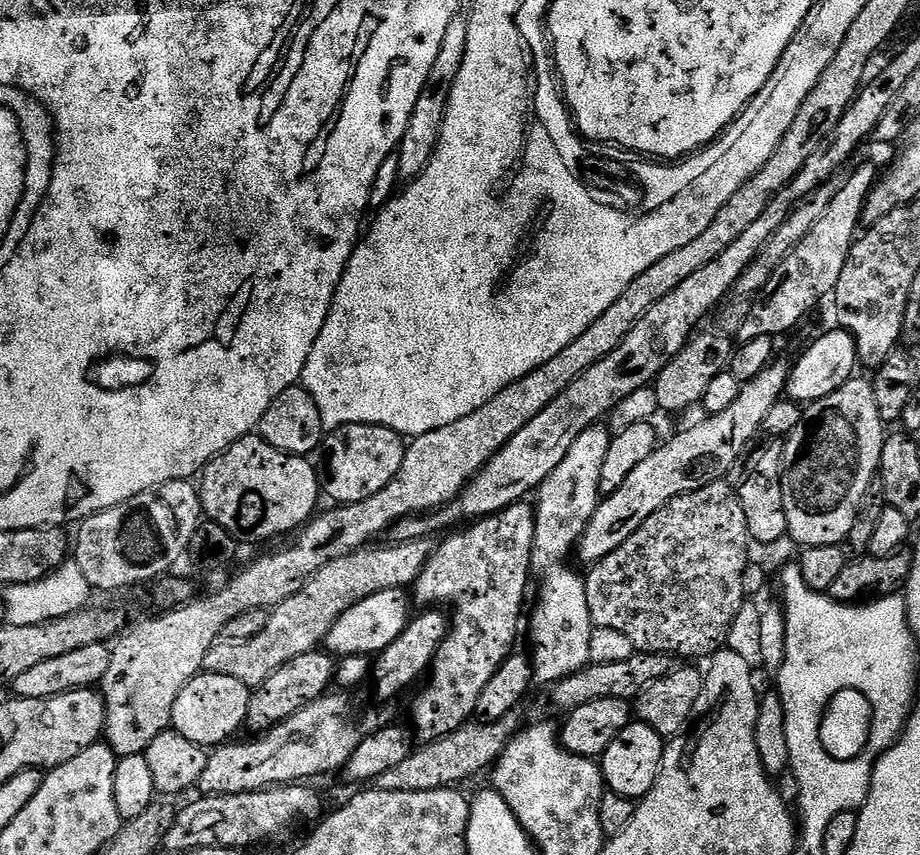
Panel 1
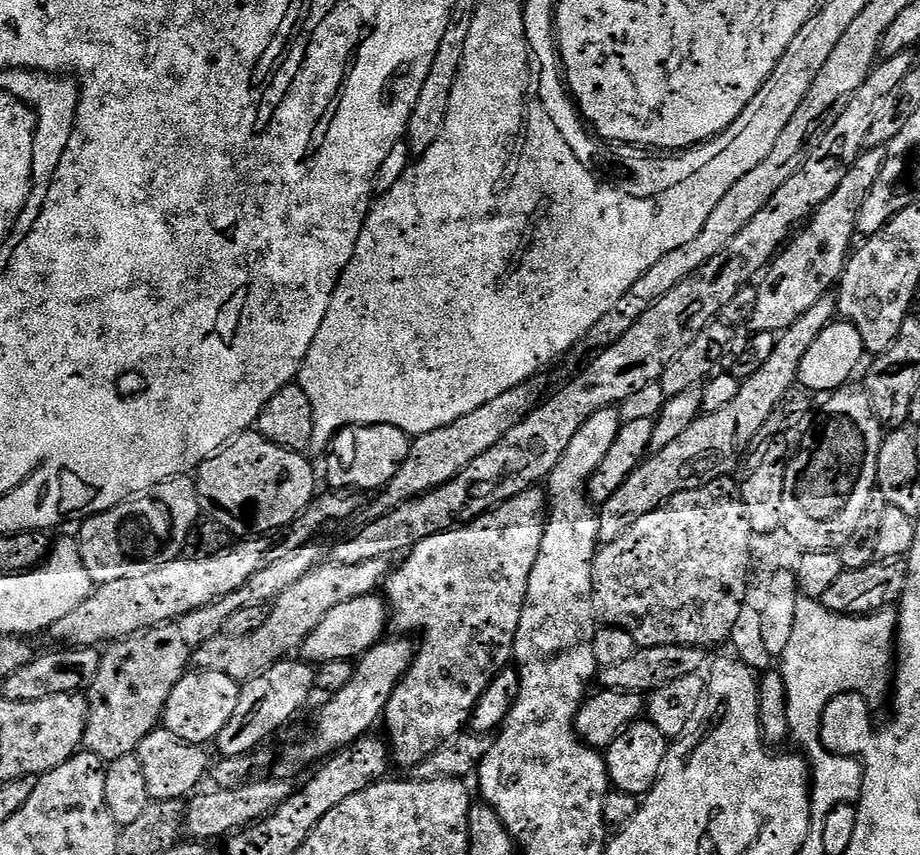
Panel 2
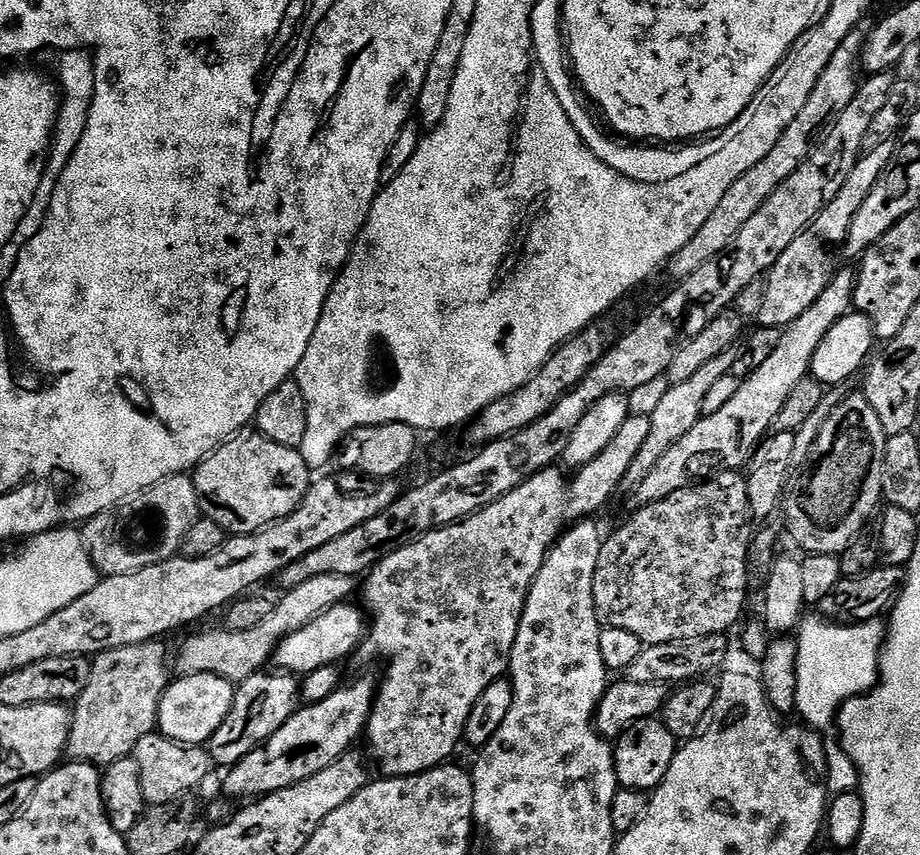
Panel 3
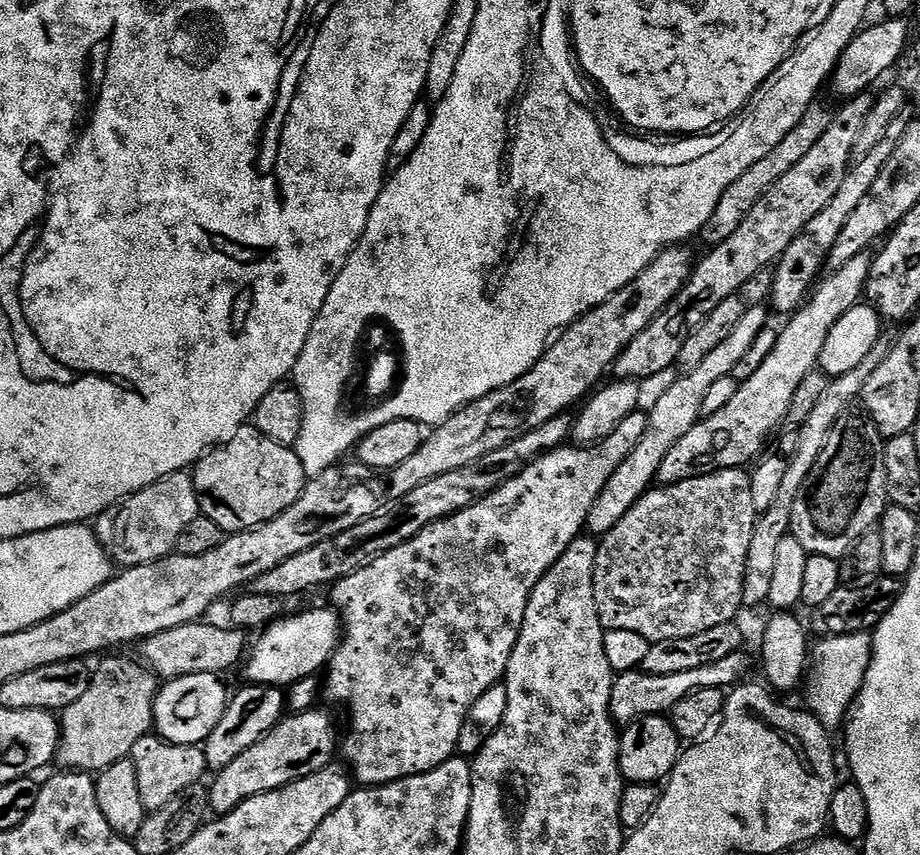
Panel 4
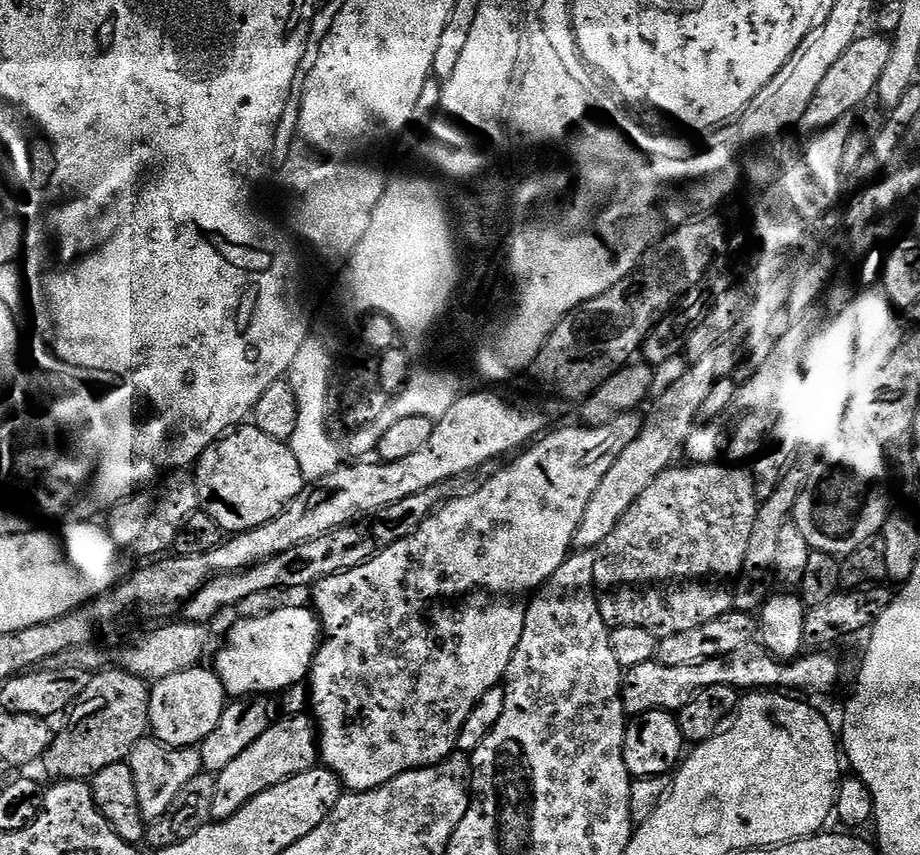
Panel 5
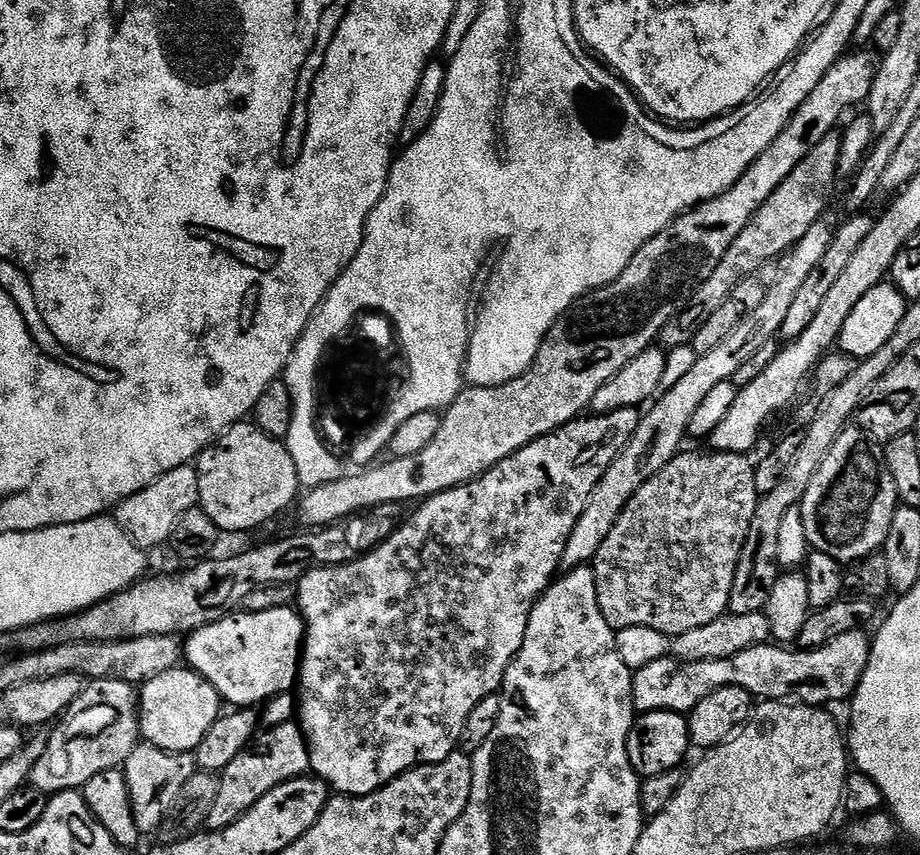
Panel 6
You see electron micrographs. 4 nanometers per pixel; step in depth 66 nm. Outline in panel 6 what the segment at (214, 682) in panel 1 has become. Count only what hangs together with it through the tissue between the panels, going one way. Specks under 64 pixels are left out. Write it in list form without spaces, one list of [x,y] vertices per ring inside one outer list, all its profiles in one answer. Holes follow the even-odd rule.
[[[187,666],[171,668],[166,674],[158,674],[158,678],[150,678],[139,689],[140,735],[147,743],[167,752],[195,753],[210,726],[222,715],[220,707],[220,696],[206,678]]]

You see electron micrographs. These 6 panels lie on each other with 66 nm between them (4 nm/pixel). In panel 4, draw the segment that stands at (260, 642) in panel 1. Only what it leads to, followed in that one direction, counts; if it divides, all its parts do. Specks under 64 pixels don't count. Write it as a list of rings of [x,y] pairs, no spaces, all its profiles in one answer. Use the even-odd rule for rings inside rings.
[[[208,622],[174,626],[174,630],[162,630],[162,634],[148,636],[139,641],[139,659],[164,682],[186,678],[190,674],[225,674],[245,659],[248,640],[236,628],[204,623]]]

